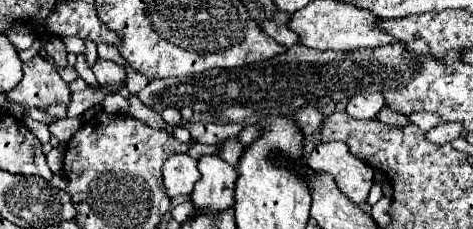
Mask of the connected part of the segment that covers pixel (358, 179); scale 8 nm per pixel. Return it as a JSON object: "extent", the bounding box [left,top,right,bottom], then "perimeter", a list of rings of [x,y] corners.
{"extent":[307,143,373,203],"perimeter":[[[321,143],[307,157],[313,171],[329,173],[339,185],[341,193],[353,203],[363,203],[373,185],[373,169],[361,159],[353,157],[343,143]]]}

